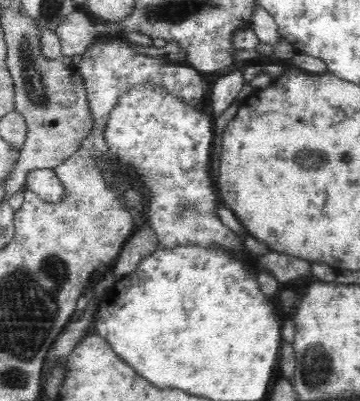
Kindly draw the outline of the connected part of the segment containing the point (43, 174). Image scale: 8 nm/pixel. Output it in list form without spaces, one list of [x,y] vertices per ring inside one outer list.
[[[36,169],[27,174],[26,189],[35,192],[49,204],[60,204],[68,194],[67,188],[54,169]]]

